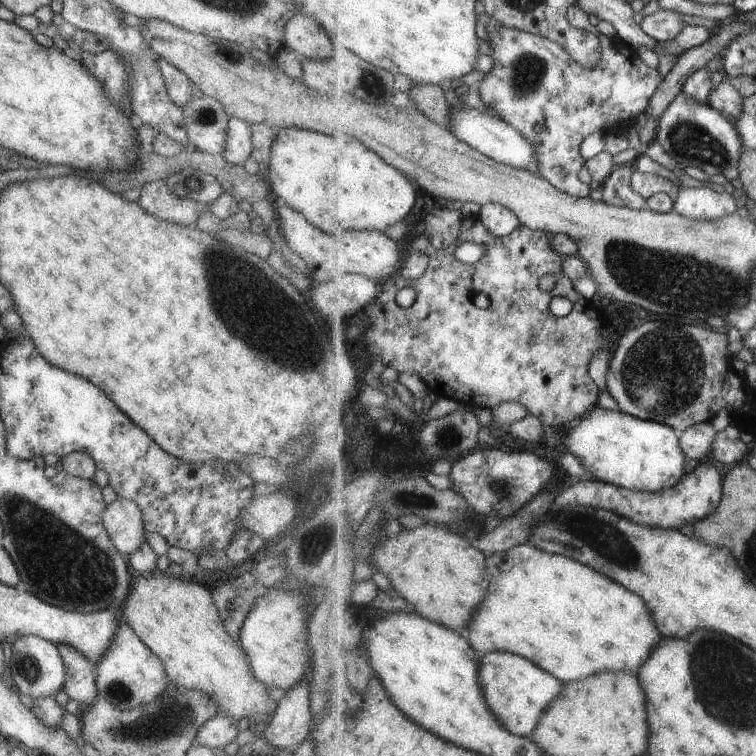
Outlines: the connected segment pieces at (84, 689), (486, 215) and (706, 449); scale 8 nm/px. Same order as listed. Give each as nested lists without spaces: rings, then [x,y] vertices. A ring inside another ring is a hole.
[[[55,644],[58,653],[62,656],[62,662],[66,664],[66,684],[62,686],[72,700],[75,700],[83,708],[94,708],[94,705],[102,703],[96,692],[97,672],[86,656],[78,652],[76,648],[70,648],[68,644]]]
[[[489,203],[482,208],[480,219],[499,238],[510,236],[520,228],[520,216],[504,204]]]
[[[712,421],[700,422],[681,432],[682,448],[685,449],[686,456],[692,460],[700,460],[713,454],[716,434],[718,432]]]

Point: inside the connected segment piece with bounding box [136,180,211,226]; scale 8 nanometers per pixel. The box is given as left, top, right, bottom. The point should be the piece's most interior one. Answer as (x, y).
(155, 197)

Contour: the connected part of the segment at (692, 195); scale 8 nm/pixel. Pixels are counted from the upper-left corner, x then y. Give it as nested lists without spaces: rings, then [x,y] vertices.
[[[704,186],[683,188],[676,197],[674,212],[694,220],[714,221],[735,214],[738,210],[736,196]]]

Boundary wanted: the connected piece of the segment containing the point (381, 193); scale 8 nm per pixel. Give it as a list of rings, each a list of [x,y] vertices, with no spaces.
[[[282,128],[274,138],[270,153],[272,198],[279,198],[296,212],[302,212],[315,228],[327,234],[341,231],[388,230],[397,222],[410,222],[418,202],[420,186],[406,172],[389,164],[378,152],[370,150],[362,140],[348,134],[326,136],[304,128]]]

